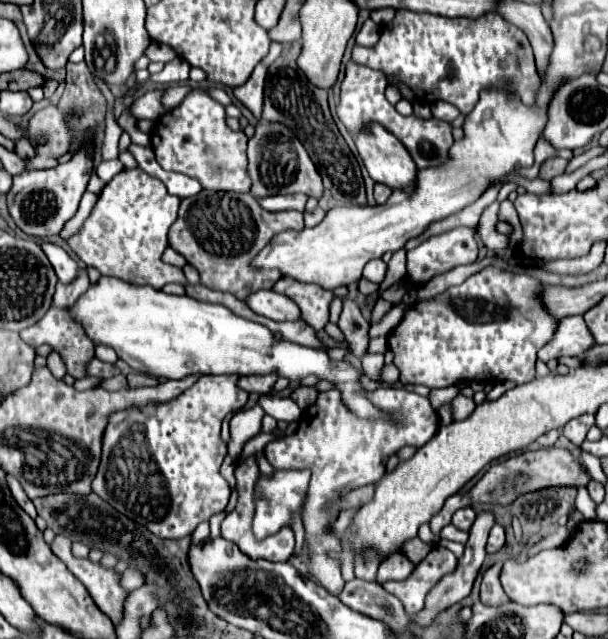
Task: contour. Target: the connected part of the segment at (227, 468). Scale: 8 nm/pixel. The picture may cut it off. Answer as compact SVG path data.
M225 457L223 465L221 465L221 475L227 479L227 483L229 483L229 487L231 487L231 489L235 489L235 477L233 477L233 469L235 469L233 459L231 459L231 457Z

